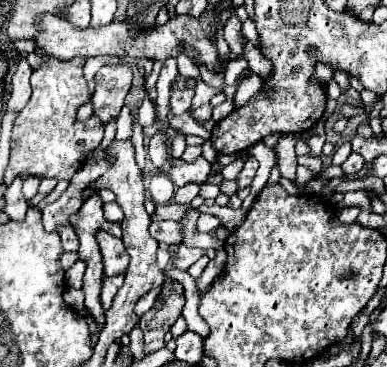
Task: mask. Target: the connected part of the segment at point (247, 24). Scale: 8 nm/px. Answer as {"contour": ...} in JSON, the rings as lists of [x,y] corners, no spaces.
{"contour":[[[248,18],[243,24],[241,28],[242,34],[248,39],[253,45],[258,47],[258,34],[256,31],[255,22],[253,19]]]}

